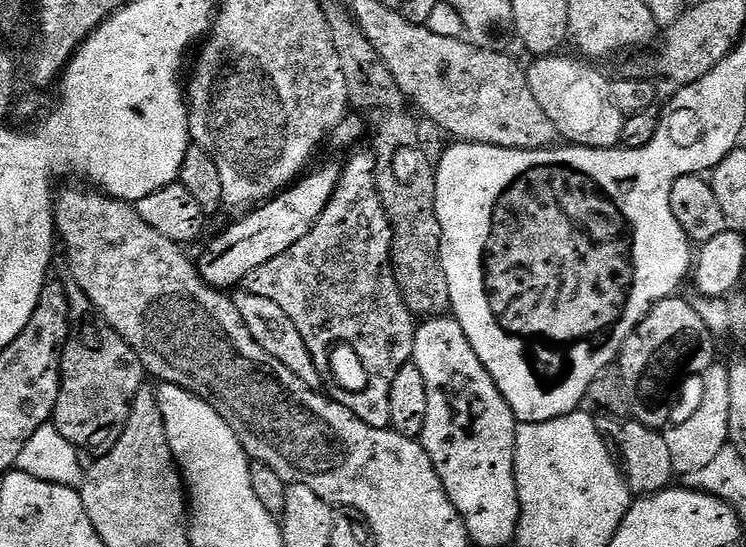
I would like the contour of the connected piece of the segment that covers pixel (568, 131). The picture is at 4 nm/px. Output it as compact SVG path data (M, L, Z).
M553 54L533 59L526 71L534 102L542 106L557 133L564 136L569 145L582 148L615 148L622 138L622 126L626 117L610 99L610 80L596 67L583 59L571 60L565 54Z

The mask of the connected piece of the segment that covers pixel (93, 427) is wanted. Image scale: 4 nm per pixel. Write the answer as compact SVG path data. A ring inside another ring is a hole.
M60 262L55 265L55 275L66 286L66 294L70 302L70 334L62 354L60 363L60 393L56 409L52 411L51 423L55 424L58 434L66 438L78 450L88 450L94 457L105 456L112 447L122 438L122 430L132 413L132 403L138 394L138 390L145 387L146 373L138 354L118 334L111 328L106 321L100 317L94 302L86 298L86 290L74 282L74 274L66 262Z

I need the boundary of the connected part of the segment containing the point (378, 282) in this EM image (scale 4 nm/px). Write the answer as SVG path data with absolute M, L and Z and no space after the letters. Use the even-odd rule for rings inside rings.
M370 168L366 174L362 172L362 184L358 184L358 188L346 188L346 182L340 180L310 234L306 234L306 238L298 238L286 254L278 254L278 258L266 262L266 266L250 270L242 288L250 294L258 294L258 298L270 298L270 302L278 302L278 306L286 310L290 322L298 326L298 334L302 334L302 342L306 342L321 378L332 375L330 353L333 347L337 344L350 345L358 358L362 358L362 366L366 366L368 385L361 392L333 387L331 399L362 418L366 426L389 427L390 382L394 382L394 374L398 374L401 366L412 359L418 324L412 311L404 305L400 287L392 273L392 228L388 225L388 215L376 189L376 174L370 174Z

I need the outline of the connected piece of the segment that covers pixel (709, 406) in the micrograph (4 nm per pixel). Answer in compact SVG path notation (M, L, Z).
M723 363L711 364L702 373L704 389L700 392L700 401L696 409L681 424L673 423L664 432L666 447L670 450L670 462L673 473L688 472L695 474L713 460L718 450L729 447L728 431L730 430L730 374Z

